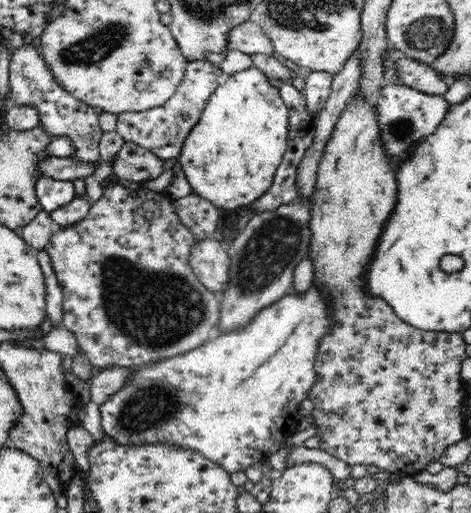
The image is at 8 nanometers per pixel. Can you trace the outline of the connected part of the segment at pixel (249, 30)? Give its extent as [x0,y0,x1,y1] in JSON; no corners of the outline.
[228,20,275,56]

